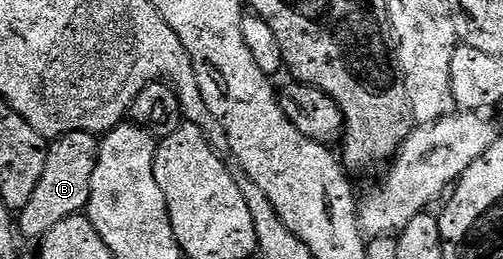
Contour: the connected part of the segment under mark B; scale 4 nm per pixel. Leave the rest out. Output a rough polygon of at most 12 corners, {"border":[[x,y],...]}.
{"border":[[87,130],[49,143],[19,235],[41,240],[82,214],[99,139]]}

